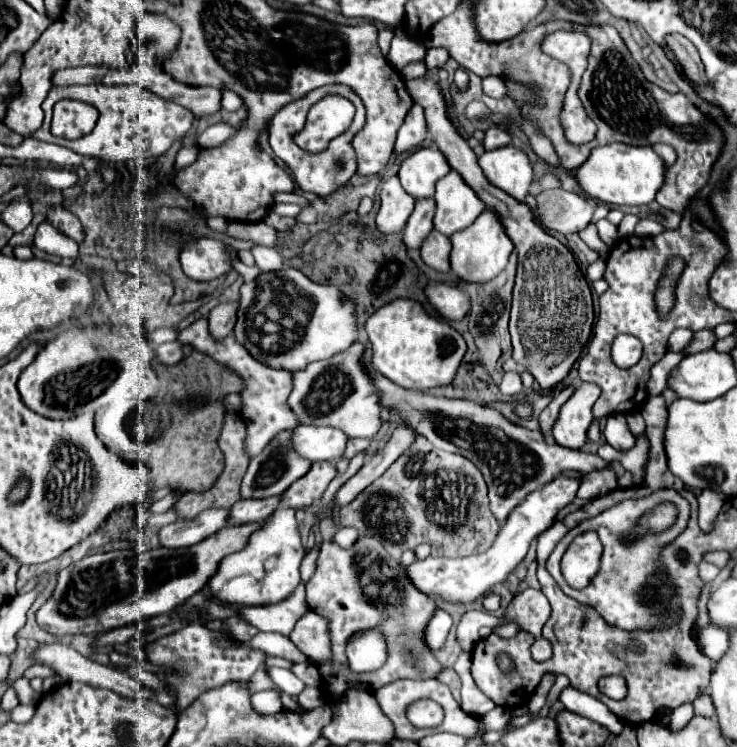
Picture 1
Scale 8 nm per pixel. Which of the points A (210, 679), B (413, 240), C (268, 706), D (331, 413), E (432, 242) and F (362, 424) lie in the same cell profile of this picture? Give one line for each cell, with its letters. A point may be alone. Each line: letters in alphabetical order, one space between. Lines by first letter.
A
B
C
D F
E

